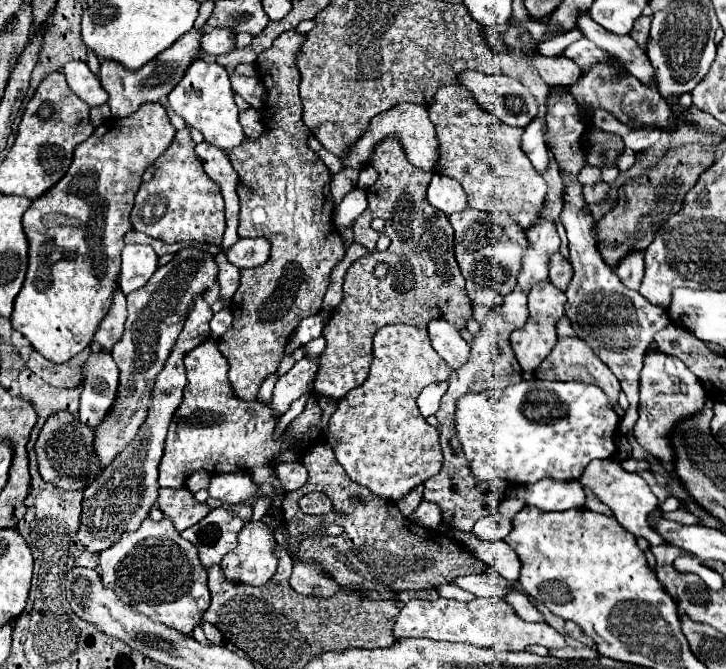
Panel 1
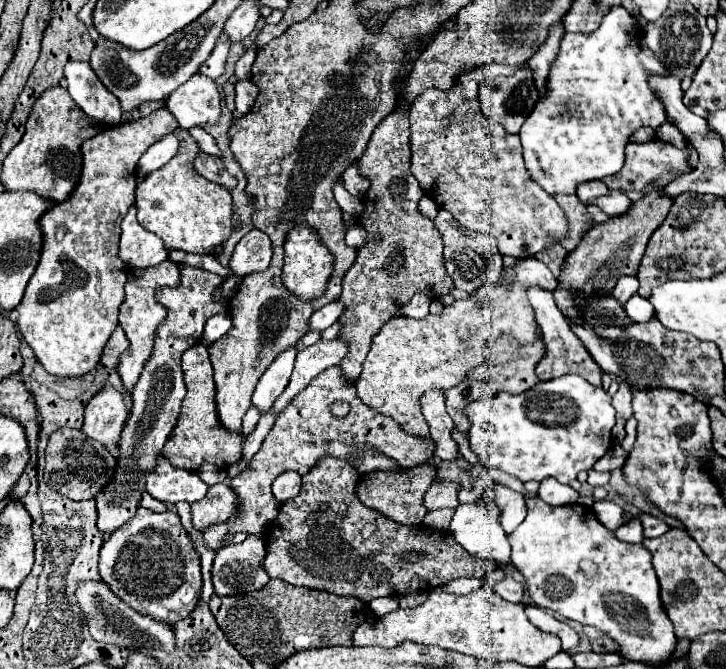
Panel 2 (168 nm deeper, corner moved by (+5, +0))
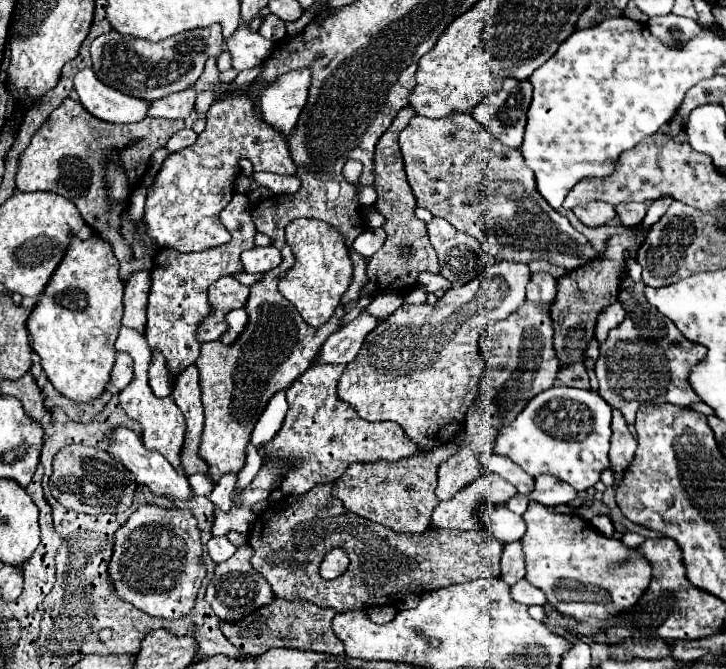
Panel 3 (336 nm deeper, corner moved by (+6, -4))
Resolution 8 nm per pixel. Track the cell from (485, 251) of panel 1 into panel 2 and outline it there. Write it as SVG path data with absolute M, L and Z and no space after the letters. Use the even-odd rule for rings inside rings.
M438 211L436 219L434 219L436 229L442 235L444 241L444 267L448 271L448 275L454 281L454 287L464 289L466 293L472 293L476 287L486 285L486 283L496 283L500 273L502 273L502 255L496 249L496 239L482 235L482 233L472 233L466 235L458 229L454 217L448 211Z

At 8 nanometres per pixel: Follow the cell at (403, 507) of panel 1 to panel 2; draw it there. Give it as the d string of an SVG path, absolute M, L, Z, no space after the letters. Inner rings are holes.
M422 463L400 471L374 471L374 475L360 477L360 481L356 483L356 495L366 507L386 515L388 519L400 525L420 525L424 515L428 513L424 507L424 493L434 481L434 475L436 475L434 463Z

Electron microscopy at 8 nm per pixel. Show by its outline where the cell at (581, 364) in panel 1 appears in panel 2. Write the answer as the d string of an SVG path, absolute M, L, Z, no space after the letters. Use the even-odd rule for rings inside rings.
M532 287L530 293L530 303L536 311L536 321L540 323L540 331L542 331L542 337L544 337L544 343L546 343L546 357L538 363L536 367L536 375L540 381L550 381L554 377L560 377L560 375L566 375L566 373L578 373L580 377L584 377L588 383L592 385L602 385L600 381L600 367L594 363L594 359L590 357L588 349L574 337L574 333L570 331L570 325L566 323L562 311L558 311L556 303L554 303L554 297L552 293L544 291L542 287Z

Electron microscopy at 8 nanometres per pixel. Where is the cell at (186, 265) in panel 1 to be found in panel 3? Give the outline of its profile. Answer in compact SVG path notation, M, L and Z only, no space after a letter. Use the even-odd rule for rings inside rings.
M135 271L125 281L125 313L123 313L123 327L135 329L145 333L145 313L147 313L147 295L151 289L151 273L149 271Z

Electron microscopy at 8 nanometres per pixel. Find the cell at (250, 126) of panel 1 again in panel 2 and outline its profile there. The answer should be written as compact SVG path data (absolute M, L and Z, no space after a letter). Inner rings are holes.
M255 43L247 48L245 54L238 60L235 65L234 73L237 81L247 80L251 78L251 68L257 54L257 46Z

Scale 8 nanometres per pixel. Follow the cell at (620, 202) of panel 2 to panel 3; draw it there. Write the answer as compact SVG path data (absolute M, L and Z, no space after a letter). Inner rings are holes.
M621 203L615 207L615 213L623 227L637 227L645 217L647 207L643 203Z

